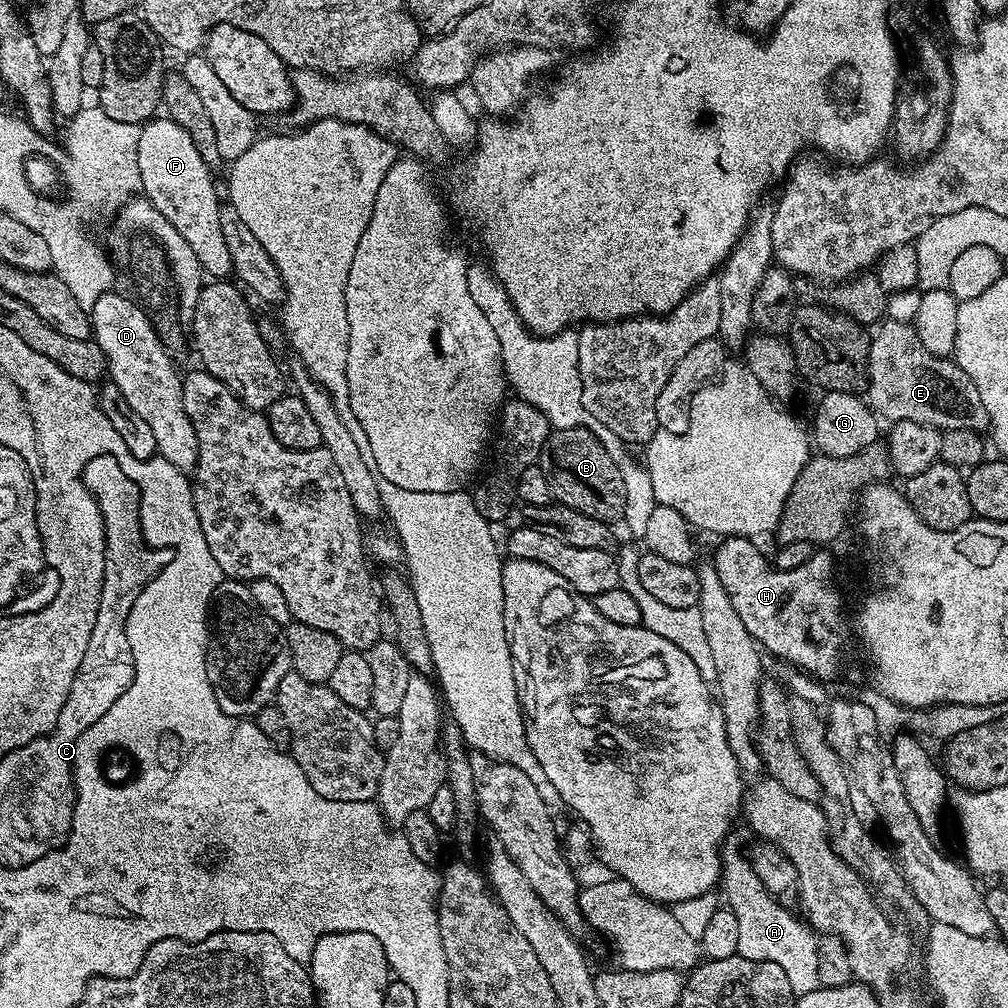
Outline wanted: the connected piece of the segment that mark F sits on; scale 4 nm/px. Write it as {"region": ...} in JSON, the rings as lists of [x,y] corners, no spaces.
{"region":[[[166,116],[147,121],[140,129],[138,170],[145,199],[190,243],[201,269],[213,279],[227,279],[232,272],[230,252],[223,241],[222,202],[216,192],[210,167],[198,154],[187,132]]]}

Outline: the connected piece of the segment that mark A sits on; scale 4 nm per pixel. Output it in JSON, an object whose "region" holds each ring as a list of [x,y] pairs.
{"region":[[[742,824],[731,827],[721,840],[721,885],[726,896],[725,903],[733,919],[738,922],[736,953],[751,961],[770,961],[786,971],[795,997],[805,996],[822,986],[818,966],[819,941],[809,925],[801,922],[773,896],[754,872],[751,859],[746,855],[746,844],[752,839],[751,829]]]}

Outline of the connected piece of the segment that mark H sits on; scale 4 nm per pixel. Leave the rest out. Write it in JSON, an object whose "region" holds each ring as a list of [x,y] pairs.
{"region":[[[726,536],[719,543],[716,557],[711,557],[710,563],[715,568],[718,578],[722,578],[722,590],[726,590],[738,618],[742,618],[742,626],[746,626],[757,645],[765,653],[773,652],[774,655],[805,668],[808,671],[805,673],[821,681],[835,681],[832,660],[820,660],[820,656],[812,652],[812,644],[808,644],[808,640],[800,636],[800,628],[792,624],[792,596],[796,596],[796,571],[779,571],[769,561],[768,565],[763,554],[756,549],[755,539],[746,536]]]}

